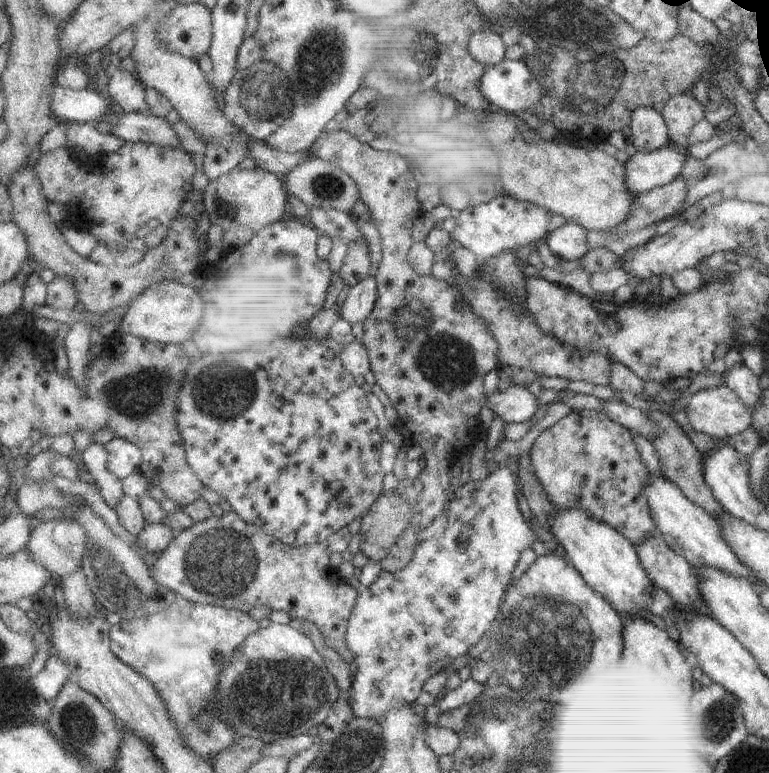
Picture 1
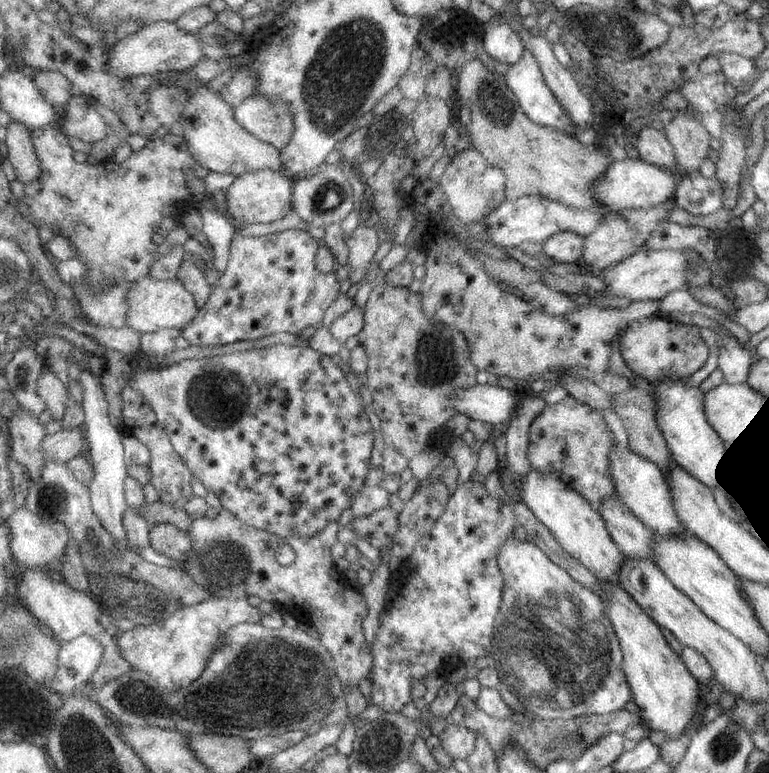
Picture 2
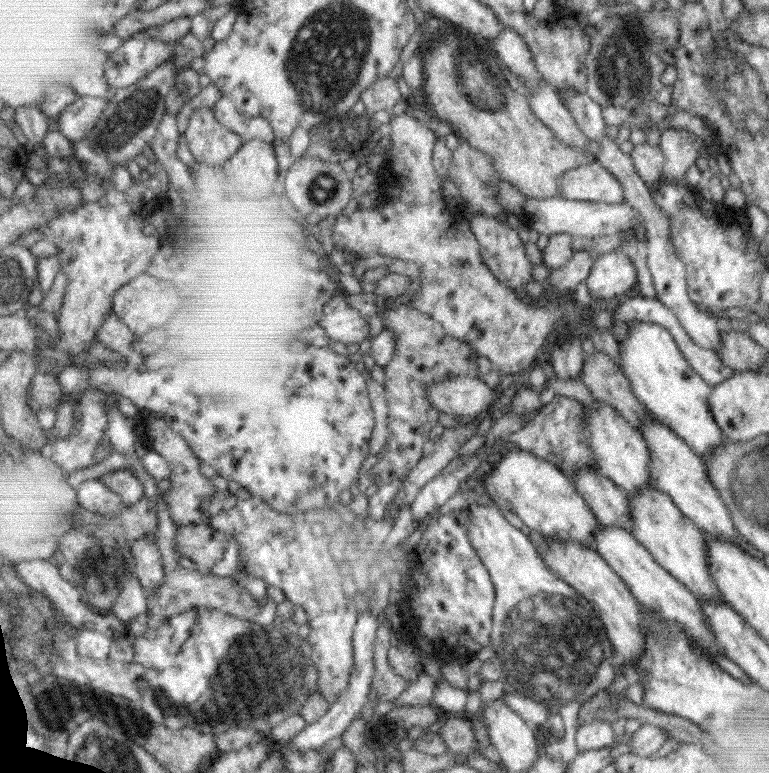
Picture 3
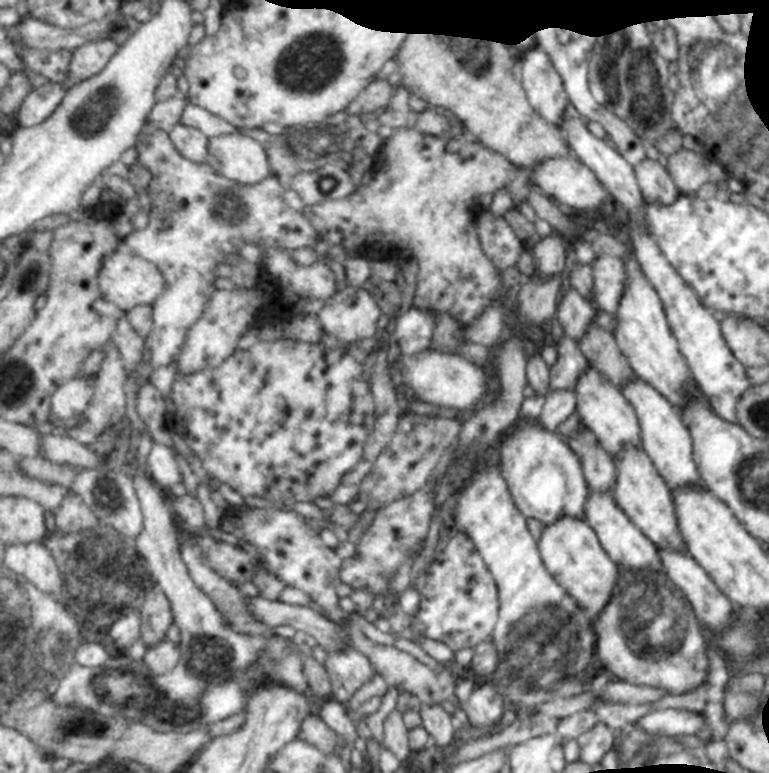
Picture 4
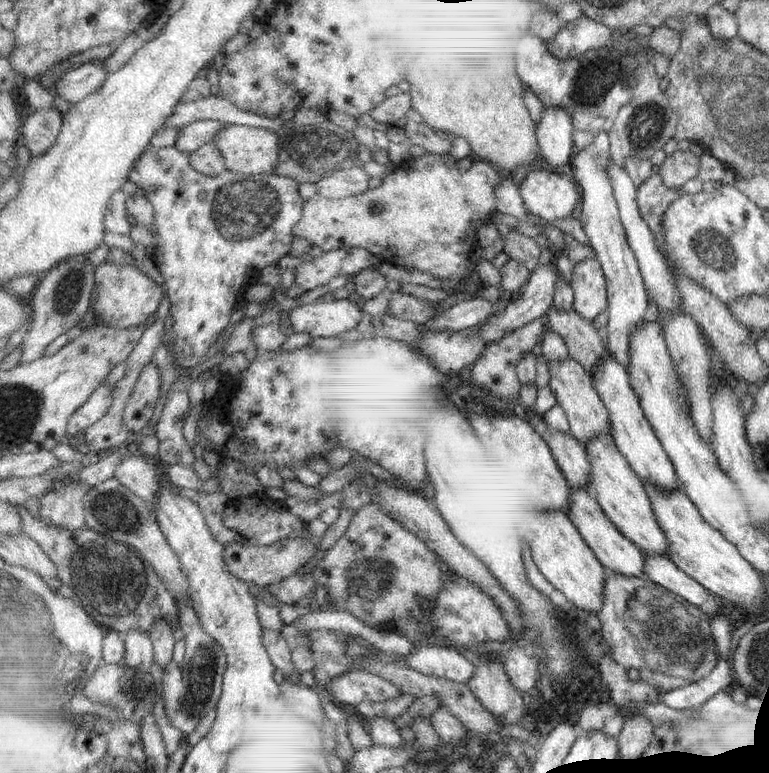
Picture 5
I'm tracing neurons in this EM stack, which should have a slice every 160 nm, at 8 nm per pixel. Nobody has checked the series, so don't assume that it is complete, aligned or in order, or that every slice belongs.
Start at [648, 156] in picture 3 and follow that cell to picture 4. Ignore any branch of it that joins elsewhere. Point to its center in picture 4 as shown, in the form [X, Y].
[655, 180]

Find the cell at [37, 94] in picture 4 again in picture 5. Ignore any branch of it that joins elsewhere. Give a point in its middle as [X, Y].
[42, 127]

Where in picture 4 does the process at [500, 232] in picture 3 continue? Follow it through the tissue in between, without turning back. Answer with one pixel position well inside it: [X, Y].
[501, 244]

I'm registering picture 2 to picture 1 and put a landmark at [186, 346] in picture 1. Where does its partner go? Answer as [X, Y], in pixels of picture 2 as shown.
[189, 350]

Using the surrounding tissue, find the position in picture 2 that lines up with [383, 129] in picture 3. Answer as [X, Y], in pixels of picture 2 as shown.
[392, 136]

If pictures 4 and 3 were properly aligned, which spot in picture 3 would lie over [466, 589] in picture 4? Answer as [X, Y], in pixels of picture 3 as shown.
[460, 583]

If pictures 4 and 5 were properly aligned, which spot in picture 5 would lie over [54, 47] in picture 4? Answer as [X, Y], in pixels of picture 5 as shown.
[56, 58]

